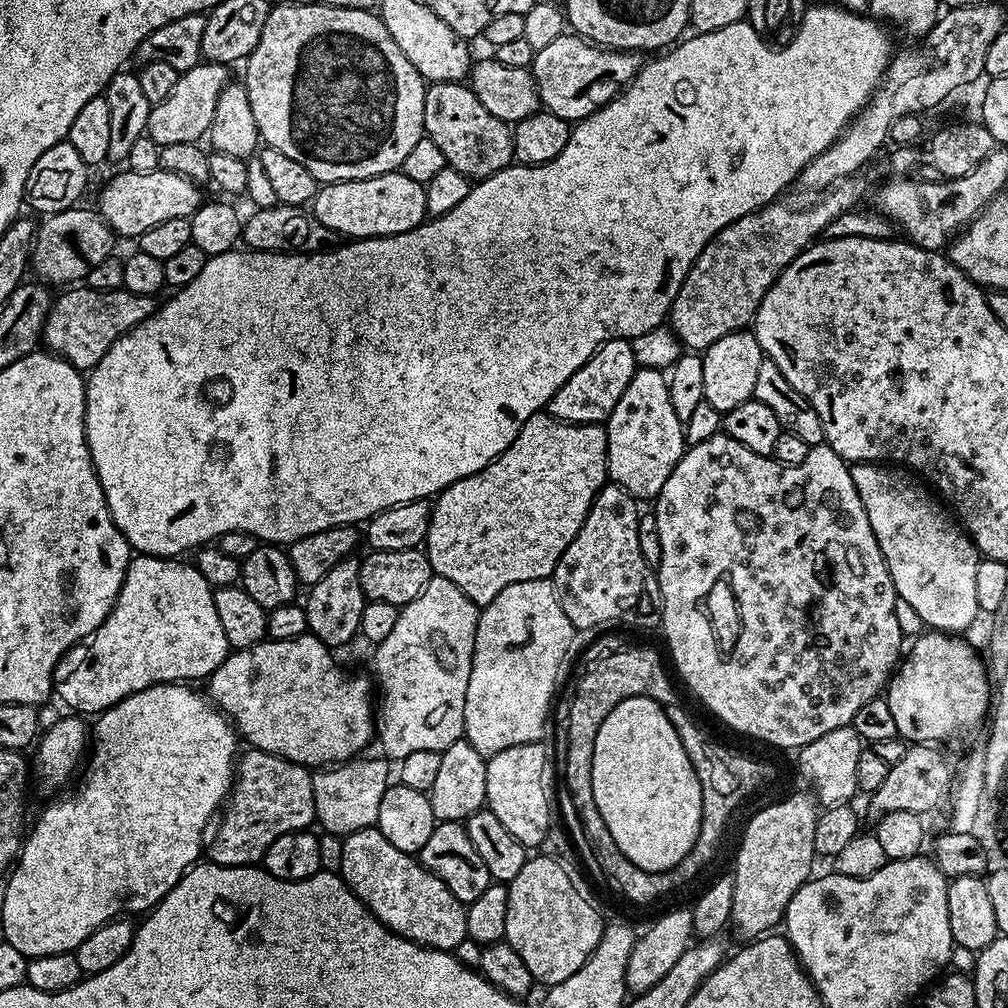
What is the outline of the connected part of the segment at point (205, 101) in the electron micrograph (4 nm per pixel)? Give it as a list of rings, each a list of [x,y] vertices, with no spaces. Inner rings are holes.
[[[201,62],[180,74],[174,90],[163,102],[152,105],[148,119],[147,135],[154,138],[161,148],[175,146],[177,142],[191,144],[203,141],[211,133],[214,110],[218,110],[218,98],[230,82],[229,69],[222,64]]]

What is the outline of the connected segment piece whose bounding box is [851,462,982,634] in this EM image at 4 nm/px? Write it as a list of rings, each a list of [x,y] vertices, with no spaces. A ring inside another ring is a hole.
[[[856,462],[851,465],[851,469],[858,498],[862,498],[866,518],[870,518],[870,530],[874,530],[874,538],[884,555],[897,597],[910,602],[910,606],[918,610],[918,618],[922,618],[922,622],[929,629],[949,634],[964,634],[980,612],[978,597],[974,595],[974,570],[982,557],[976,551],[972,537],[949,515],[945,505],[930,491],[929,485],[917,479],[911,471],[885,466],[880,462]]]

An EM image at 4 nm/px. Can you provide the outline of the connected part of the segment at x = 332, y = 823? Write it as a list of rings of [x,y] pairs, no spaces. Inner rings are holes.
[[[360,758],[355,762],[345,762],[312,772],[315,823],[321,824],[321,829],[325,833],[345,838],[356,831],[366,830],[375,825],[378,806],[382,806],[382,794],[386,794],[390,786],[390,779],[388,780],[390,764],[384,758],[364,759]]]

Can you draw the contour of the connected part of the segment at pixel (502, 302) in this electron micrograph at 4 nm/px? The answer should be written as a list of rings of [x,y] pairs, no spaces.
[[[816,4],[813,8],[805,7],[802,12],[800,26],[796,30],[796,35],[787,41],[786,46],[773,46],[769,41],[763,40],[752,27],[746,22],[722,26],[722,30],[710,30],[709,32],[696,32],[687,38],[681,39],[675,46],[669,47],[667,51],[657,60],[652,60],[643,65],[640,71],[620,95],[612,99],[609,104],[599,108],[594,114],[590,114],[584,120],[579,121],[573,127],[570,138],[563,148],[562,154],[558,158],[550,158],[550,162],[545,164],[518,164],[503,168],[498,174],[488,176],[486,179],[473,183],[470,194],[454,206],[454,210],[446,210],[446,214],[425,219],[423,224],[419,224],[414,230],[406,230],[402,234],[393,236],[378,236],[375,238],[356,238],[343,248],[337,247],[335,250],[326,252],[309,252],[307,254],[293,254],[291,252],[254,252],[251,250],[233,250],[223,252],[217,256],[210,256],[206,266],[202,266],[202,274],[194,278],[194,282],[187,284],[185,288],[173,291],[172,297],[168,301],[161,303],[158,310],[150,318],[146,318],[137,326],[125,332],[123,336],[114,342],[106,350],[106,354],[87,373],[84,389],[86,390],[86,414],[84,415],[84,433],[88,439],[88,449],[92,455],[92,461],[96,467],[96,473],[100,479],[100,485],[104,491],[104,497],[108,503],[108,512],[112,516],[112,521],[116,523],[119,530],[127,539],[129,549],[146,556],[163,556],[165,558],[180,558],[201,546],[208,546],[219,536],[226,534],[230,530],[242,530],[246,534],[254,534],[257,541],[267,542],[269,545],[288,546],[294,540],[301,540],[310,534],[318,534],[327,528],[337,528],[339,524],[349,526],[359,525],[367,522],[382,510],[393,508],[406,502],[415,500],[428,500],[435,498],[449,488],[454,482],[466,478],[470,474],[478,474],[492,460],[496,460],[518,438],[526,418],[530,418],[541,410],[547,409],[550,398],[578,370],[587,360],[595,354],[596,349],[608,340],[632,340],[633,337],[646,334],[647,331],[654,330],[663,325],[669,319],[672,303],[686,278],[686,274],[692,268],[692,263],[700,257],[702,250],[707,244],[717,236],[726,226],[730,226],[738,218],[742,218],[751,212],[758,212],[765,204],[773,203],[776,196],[788,183],[795,181],[811,160],[818,158],[822,150],[826,150],[840,136],[841,132],[847,128],[853,116],[863,108],[864,103],[872,97],[876,87],[880,85],[880,79],[884,76],[888,68],[888,61],[894,55],[892,40],[888,37],[888,32],[881,21],[868,14],[858,12],[847,12],[846,9],[832,4]]]

